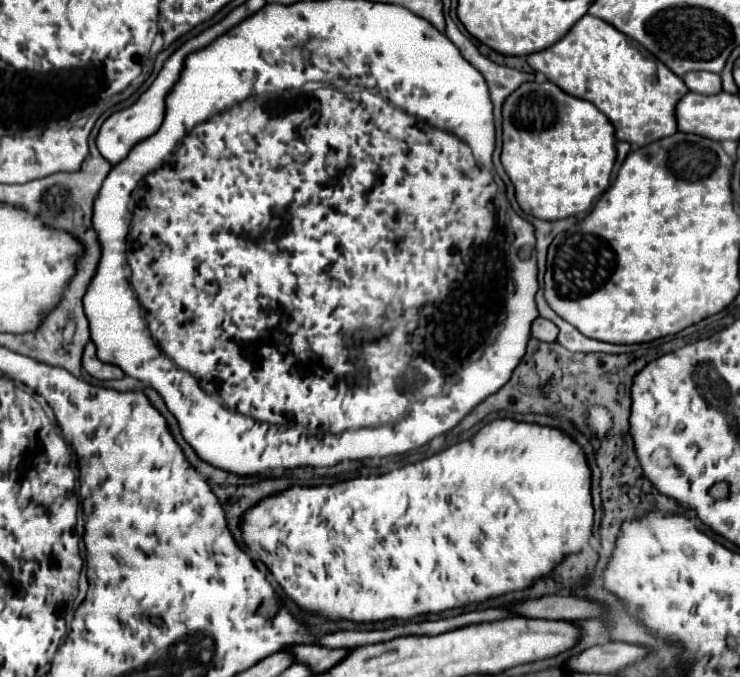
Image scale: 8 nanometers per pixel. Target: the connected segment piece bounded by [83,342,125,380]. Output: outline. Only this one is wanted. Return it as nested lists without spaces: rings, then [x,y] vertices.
[[[89,342],[89,346],[85,348],[85,354],[83,354],[83,368],[97,380],[115,380],[115,378],[123,378],[123,370],[115,364],[105,364],[97,358],[95,354],[95,344]]]

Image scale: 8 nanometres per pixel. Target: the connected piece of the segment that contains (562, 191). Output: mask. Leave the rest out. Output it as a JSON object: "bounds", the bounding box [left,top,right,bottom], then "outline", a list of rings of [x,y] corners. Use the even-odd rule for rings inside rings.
{"bounds":[501,80,615,220],"outline":[[[545,80],[543,84],[525,82],[507,96],[503,104],[503,152],[501,164],[515,186],[517,204],[525,214],[541,220],[563,220],[587,212],[597,196],[609,186],[611,168],[615,162],[613,126],[603,112],[591,102],[565,94],[557,84]]]}

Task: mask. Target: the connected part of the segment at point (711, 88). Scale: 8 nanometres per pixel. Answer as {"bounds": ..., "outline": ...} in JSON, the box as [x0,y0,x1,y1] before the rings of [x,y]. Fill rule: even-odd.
{"bounds":[683,72,723,94],"outline":[[[687,72],[683,76],[687,88],[691,92],[699,92],[699,94],[717,94],[723,90],[721,86],[721,76],[719,74],[711,74],[711,72]]]}

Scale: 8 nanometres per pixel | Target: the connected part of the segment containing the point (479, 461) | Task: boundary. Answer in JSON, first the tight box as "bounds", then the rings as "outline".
{"bounds":[241,418,595,622],"outline":[[[511,418],[491,420],[469,440],[453,444],[431,458],[415,464],[407,464],[399,470],[385,474],[357,476],[353,480],[321,486],[291,486],[283,492],[275,492],[261,498],[241,516],[243,542],[251,552],[259,554],[259,560],[267,566],[273,578],[279,582],[283,592],[293,598],[293,602],[307,610],[313,618],[325,620],[351,620],[351,622],[381,622],[387,618],[413,618],[419,614],[439,614],[451,608],[461,608],[469,604],[485,602],[487,598],[501,596],[513,590],[525,590],[535,580],[543,578],[569,554],[579,554],[591,540],[591,528],[595,520],[595,508],[591,500],[591,470],[587,466],[583,448],[561,428],[541,426],[531,422],[517,422]]]}

